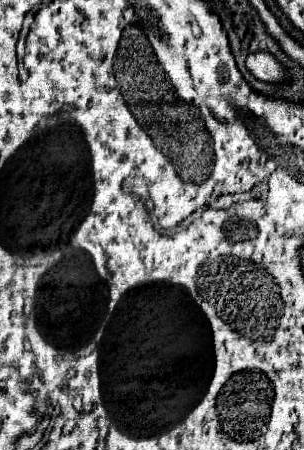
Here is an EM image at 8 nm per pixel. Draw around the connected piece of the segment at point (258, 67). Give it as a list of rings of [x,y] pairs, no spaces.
[[[266,52],[250,54],[248,60],[246,60],[246,68],[258,80],[264,80],[264,82],[282,82],[282,80],[286,80],[286,74],[280,68],[280,64],[270,54],[266,54]]]

